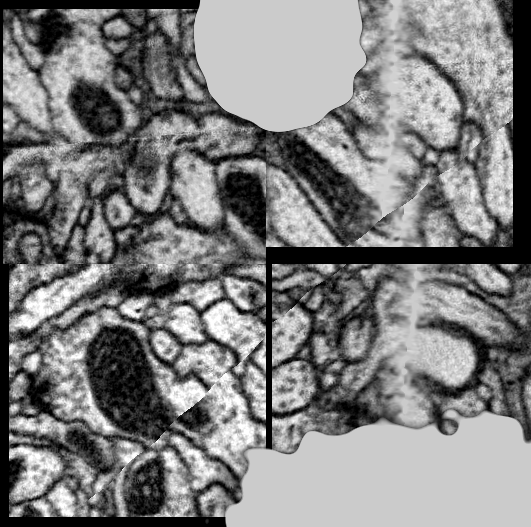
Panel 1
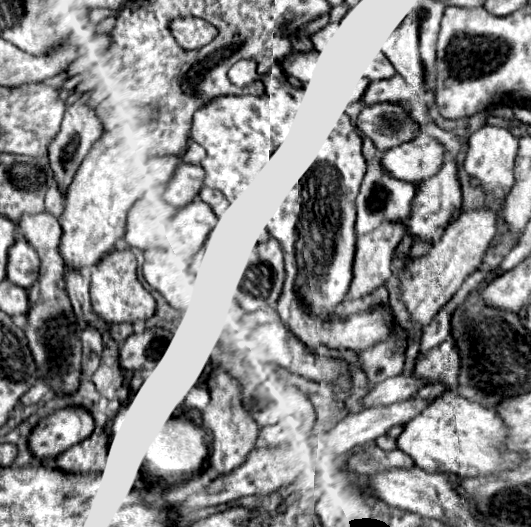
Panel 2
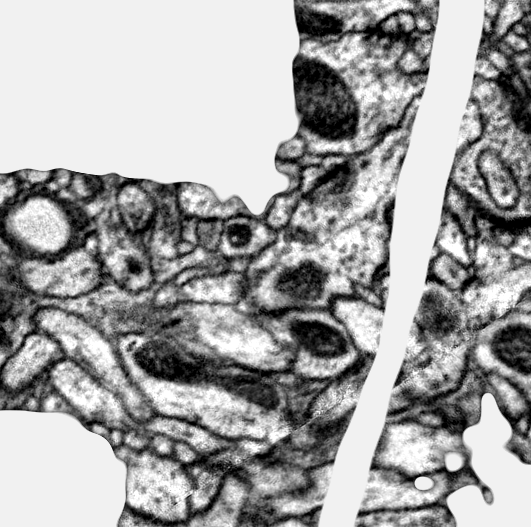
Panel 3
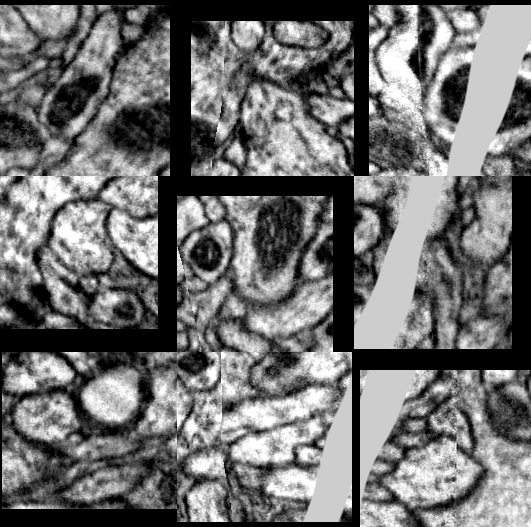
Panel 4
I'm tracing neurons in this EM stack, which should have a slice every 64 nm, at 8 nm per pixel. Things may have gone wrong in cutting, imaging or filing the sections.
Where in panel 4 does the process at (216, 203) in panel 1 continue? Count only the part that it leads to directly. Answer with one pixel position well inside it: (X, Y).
(363, 182)

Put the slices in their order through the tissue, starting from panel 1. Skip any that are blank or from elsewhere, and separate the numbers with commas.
1, 3, 4, 2

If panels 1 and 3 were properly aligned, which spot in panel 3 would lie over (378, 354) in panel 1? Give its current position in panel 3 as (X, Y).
(104, 211)

